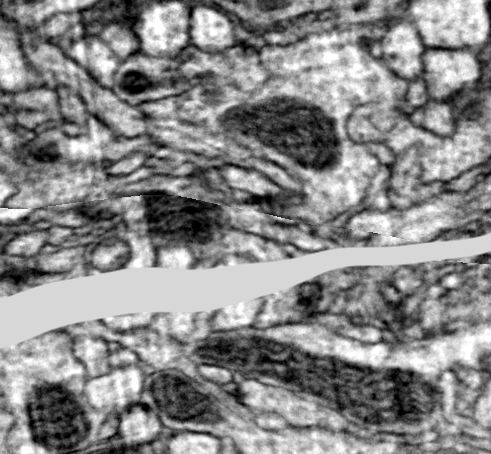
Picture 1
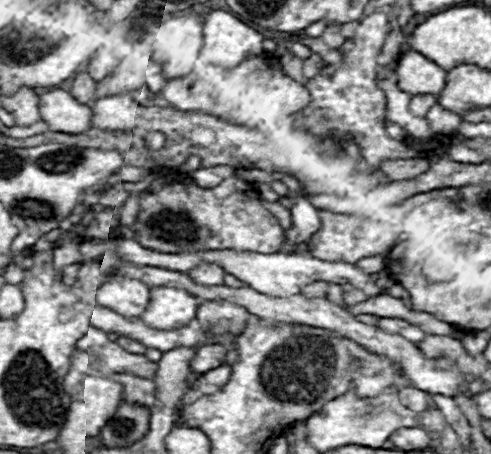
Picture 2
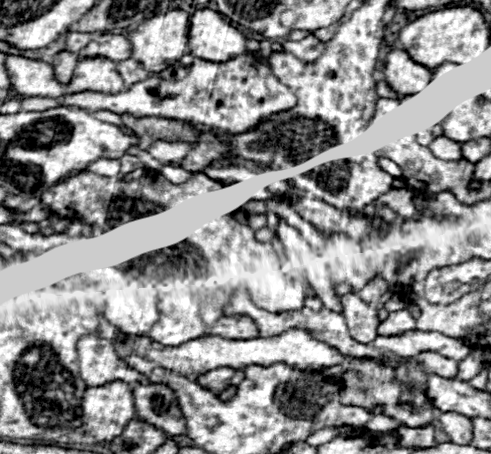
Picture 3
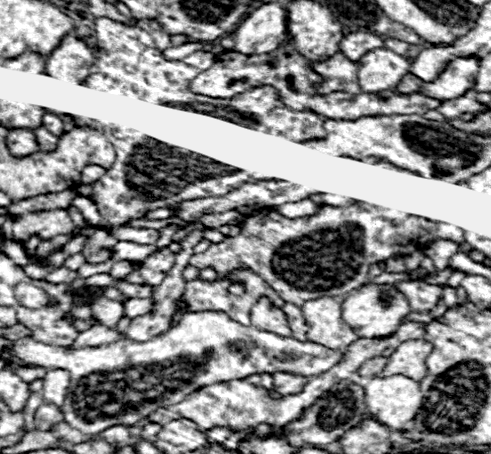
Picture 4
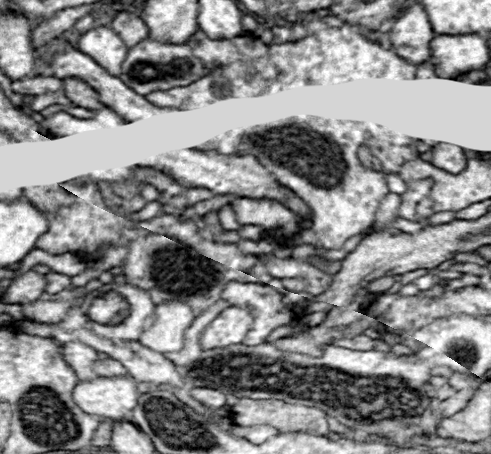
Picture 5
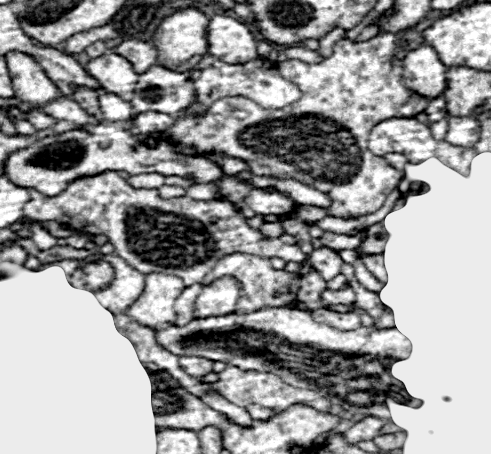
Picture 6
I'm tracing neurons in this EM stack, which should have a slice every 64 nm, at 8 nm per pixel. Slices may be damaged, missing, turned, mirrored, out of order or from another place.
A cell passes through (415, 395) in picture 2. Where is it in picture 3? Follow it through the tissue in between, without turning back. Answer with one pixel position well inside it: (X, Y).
(422, 439)

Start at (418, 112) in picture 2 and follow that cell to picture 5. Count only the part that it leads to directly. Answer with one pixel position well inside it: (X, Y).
(425, 72)

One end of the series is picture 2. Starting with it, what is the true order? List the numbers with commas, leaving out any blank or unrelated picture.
2, 3, 4, 6, 1, 5

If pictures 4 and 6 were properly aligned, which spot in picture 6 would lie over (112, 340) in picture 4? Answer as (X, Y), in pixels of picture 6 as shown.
(375, 328)

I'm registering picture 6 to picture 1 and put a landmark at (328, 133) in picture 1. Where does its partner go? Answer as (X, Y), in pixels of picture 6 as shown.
(348, 147)

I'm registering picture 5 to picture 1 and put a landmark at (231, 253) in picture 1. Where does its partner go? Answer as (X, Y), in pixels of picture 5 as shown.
(230, 306)

